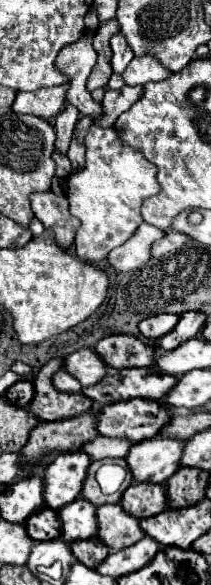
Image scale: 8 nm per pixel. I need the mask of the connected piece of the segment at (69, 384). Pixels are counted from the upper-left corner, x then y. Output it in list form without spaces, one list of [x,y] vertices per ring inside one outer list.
[[[65,370],[55,372],[51,382],[59,392],[67,392],[67,394],[79,394],[81,392],[81,384],[71,374],[67,374]]]

